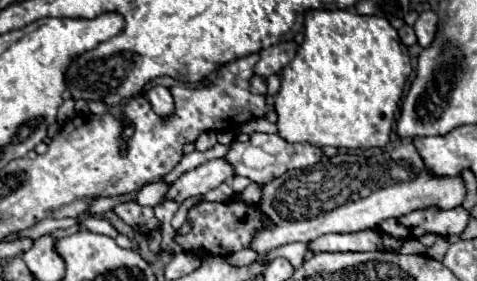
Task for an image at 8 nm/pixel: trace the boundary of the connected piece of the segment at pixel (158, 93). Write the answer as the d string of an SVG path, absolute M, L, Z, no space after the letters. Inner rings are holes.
M154 85L148 93L146 93L148 101L152 103L154 111L162 117L170 117L174 113L174 99L170 95L170 91L162 85Z

